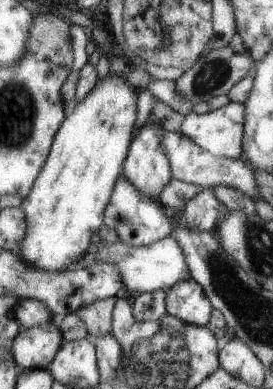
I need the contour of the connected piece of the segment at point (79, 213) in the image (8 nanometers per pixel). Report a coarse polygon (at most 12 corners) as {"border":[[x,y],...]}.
{"border":[[106,74],[61,122],[22,199],[18,255],[77,266],[134,134]]}

